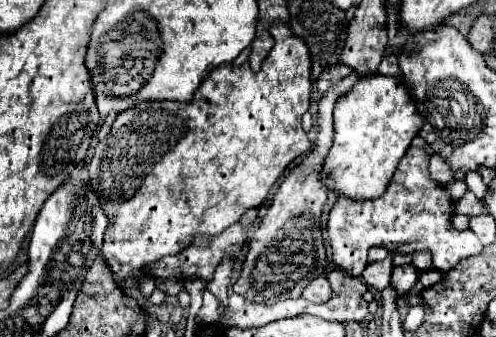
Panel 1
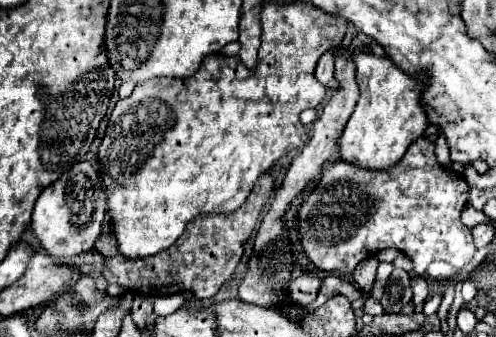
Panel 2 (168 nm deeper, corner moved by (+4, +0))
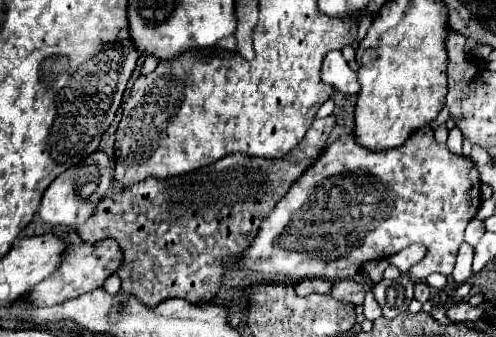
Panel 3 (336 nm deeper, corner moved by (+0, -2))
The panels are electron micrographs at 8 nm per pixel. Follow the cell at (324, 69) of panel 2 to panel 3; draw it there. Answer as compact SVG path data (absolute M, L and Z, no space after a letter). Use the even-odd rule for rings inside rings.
M330 51L322 63L322 81L332 85L336 91L346 95L356 95L360 91L356 73L348 67L340 51Z

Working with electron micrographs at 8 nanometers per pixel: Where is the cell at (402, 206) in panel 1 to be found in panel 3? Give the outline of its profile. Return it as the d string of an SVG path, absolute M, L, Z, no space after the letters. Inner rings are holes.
M424 127L420 131L416 131L402 147L396 147L396 149L390 149L390 151L382 151L382 153L372 153L372 151L366 151L362 147L358 147L358 143L354 141L352 135L344 135L340 137L338 141L334 141L324 153L322 157L308 169L302 173L302 177L290 187L290 191L282 197L282 201L278 203L278 207L264 219L256 239L250 243L250 247L244 251L244 255L240 259L234 259L228 263L228 267L236 267L238 263L242 263L244 267L252 269L252 271L260 271L260 273L282 273L286 275L288 279L302 279L302 277L324 277L324 279L330 279L330 281L340 281L340 279L350 279L354 277L360 267L366 263L366 261L374 261L374 259L386 259L402 249L406 249L408 245L412 243L422 243L426 245L426 255L422 261L418 261L411 267L408 274L413 282L425 281L428 275L432 273L442 273L442 275L450 275L452 269L454 269L454 261L456 261L456 253L458 253L458 247L462 245L464 241L464 229L468 225L468 221L476 215L480 207L480 175L478 175L478 169L476 165L466 159L466 157L458 157L458 155L452 155L448 151L446 145L438 143L434 139L434 131L432 127Z

